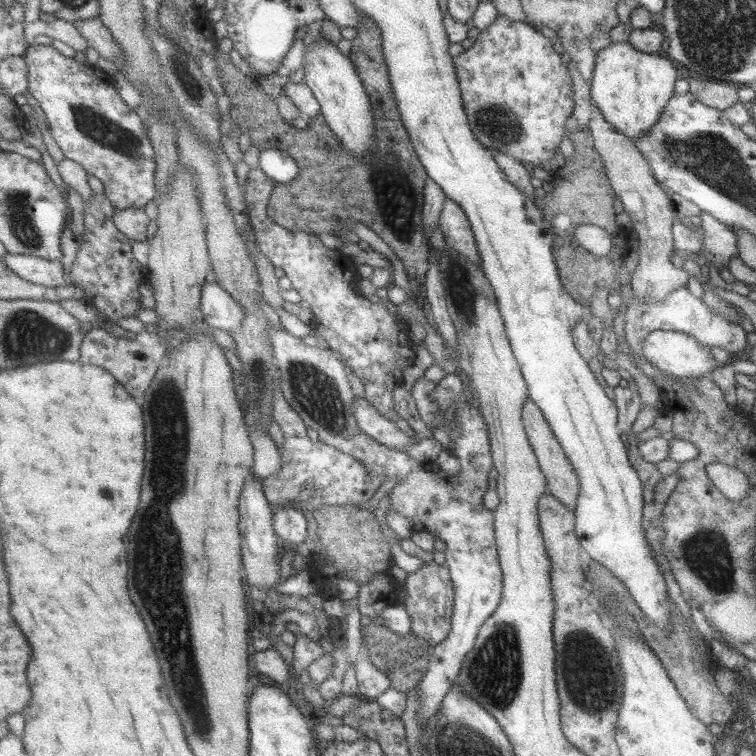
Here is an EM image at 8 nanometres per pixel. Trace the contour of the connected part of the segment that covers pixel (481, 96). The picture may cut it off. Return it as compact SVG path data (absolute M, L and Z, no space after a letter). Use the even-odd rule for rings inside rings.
M497 15L489 26L485 26L479 31L477 39L473 42L473 46L467 51L463 51L453 57L453 64L457 71L457 84L460 87L461 100L465 116L468 119L468 125L471 128L472 135L476 137L479 144L484 145L490 151L502 152L512 156L515 160L528 163L533 167L544 167L547 162L555 156L558 146L565 131L565 120L569 118L573 112L573 90L571 89L571 80L567 68L561 63L560 54L552 48L552 43L545 38L543 34L537 31L531 24L523 21L509 20L509 17Z

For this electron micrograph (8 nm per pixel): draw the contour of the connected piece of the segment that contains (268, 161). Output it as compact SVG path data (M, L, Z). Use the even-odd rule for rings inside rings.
M279 148L260 151L259 167L277 183L287 185L291 180L295 180L299 176L297 161L293 160L286 151Z

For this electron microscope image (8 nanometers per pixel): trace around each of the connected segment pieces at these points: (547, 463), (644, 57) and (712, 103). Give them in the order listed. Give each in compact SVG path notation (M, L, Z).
M529 398L523 403L521 420L531 445L532 451L537 459L540 471L545 477L546 492L551 496L554 496L563 506L566 506L569 510L574 510L577 497L579 496L580 486L579 479L571 466L569 459L566 458L561 445L554 437L552 430L549 428L548 422L545 422L542 412L538 406L533 404Z
M627 41L610 43L596 52L589 84L590 100L611 128L633 142L634 138L643 136L657 122L670 96L674 94L676 78L677 70L667 56L637 52Z
M690 75L686 78L688 92L701 104L717 110L725 110L737 101L737 89L728 83Z

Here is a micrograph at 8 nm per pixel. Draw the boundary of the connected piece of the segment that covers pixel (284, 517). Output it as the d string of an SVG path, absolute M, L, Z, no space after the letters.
M286 506L274 513L276 533L281 538L283 549L290 549L290 544L297 546L307 538L307 516L295 506Z

